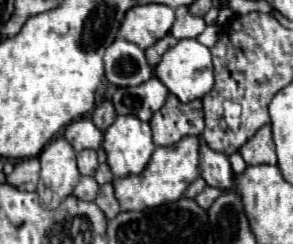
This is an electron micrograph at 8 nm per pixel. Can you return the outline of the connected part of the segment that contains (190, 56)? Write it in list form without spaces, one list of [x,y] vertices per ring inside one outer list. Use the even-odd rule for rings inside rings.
[[[182,39],[174,47],[170,47],[162,55],[160,63],[154,67],[154,73],[168,87],[168,91],[174,93],[182,103],[190,103],[194,99],[200,99],[214,85],[214,71],[212,71],[210,49],[206,45],[202,45],[202,43],[198,43],[196,39]]]

